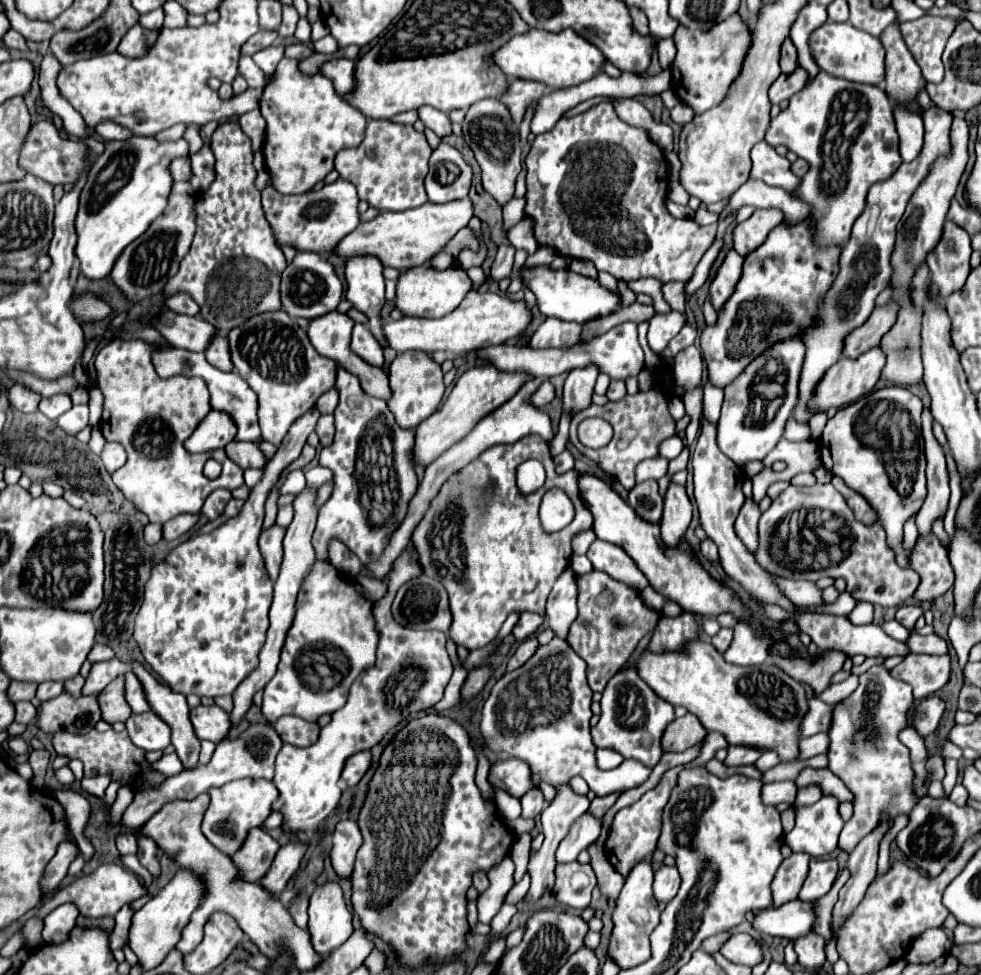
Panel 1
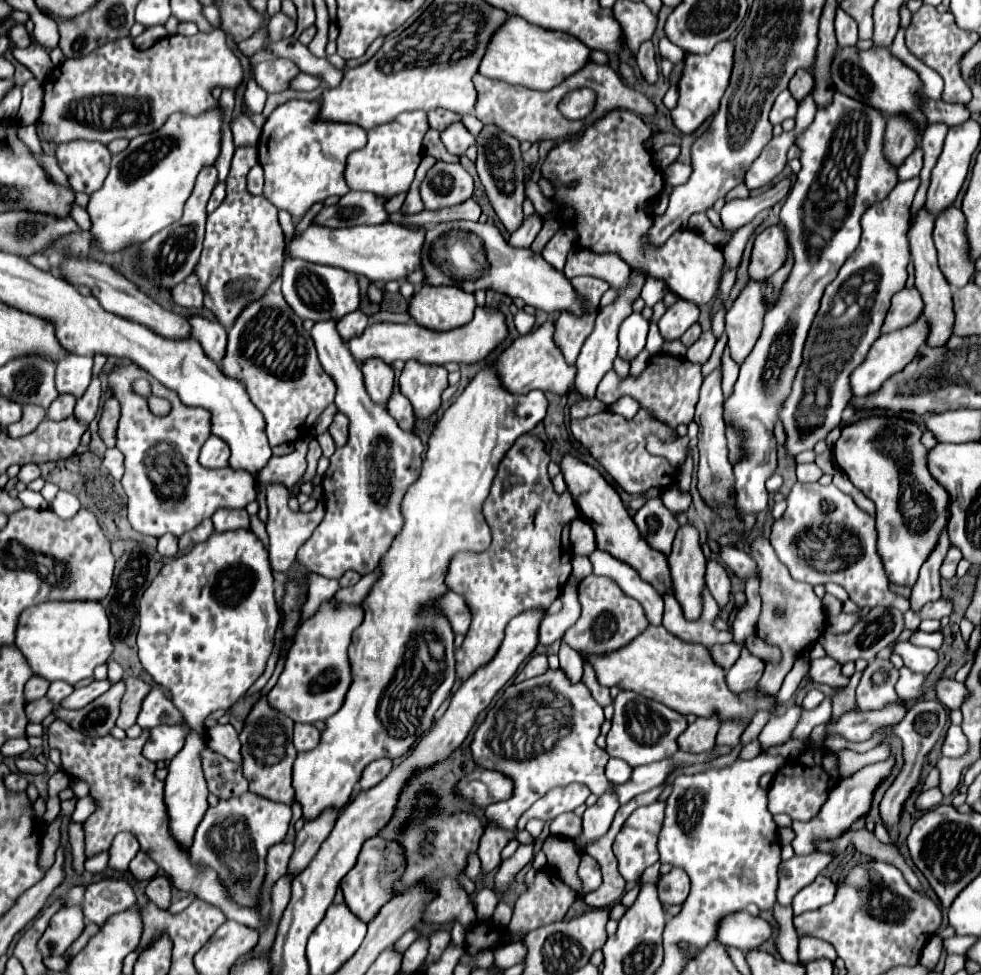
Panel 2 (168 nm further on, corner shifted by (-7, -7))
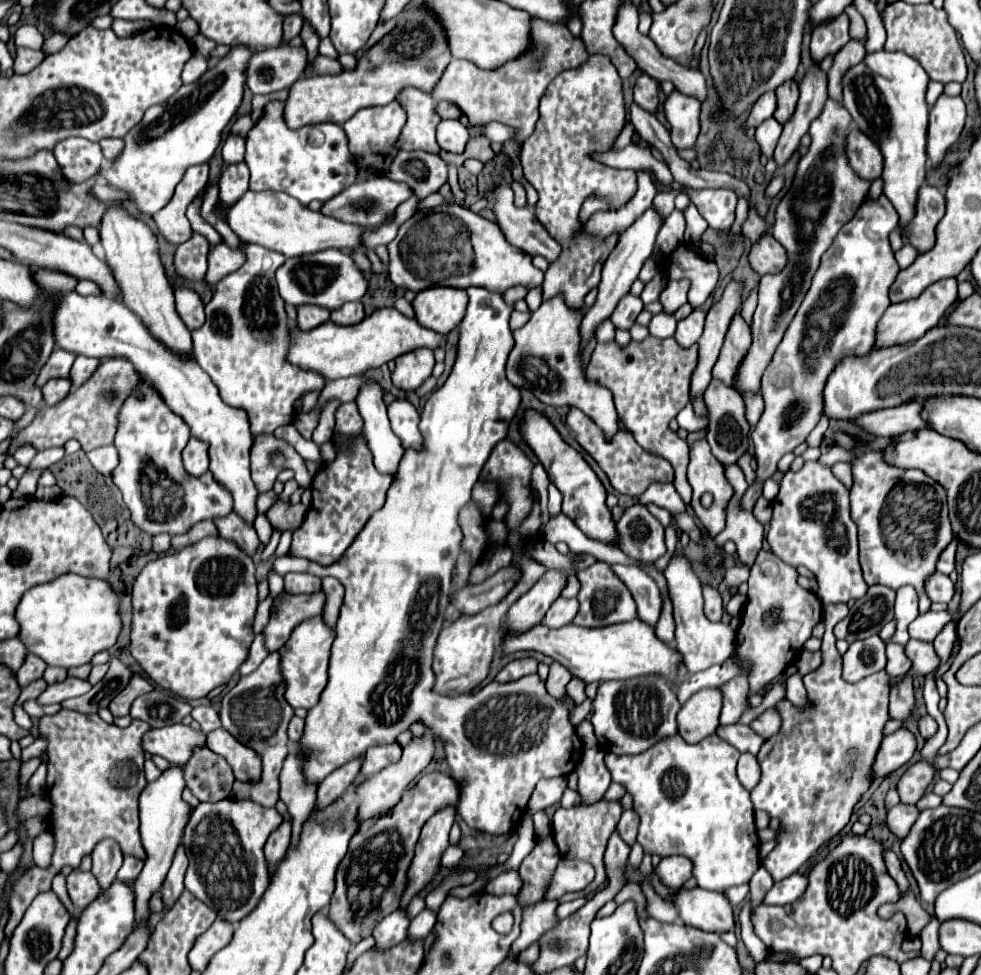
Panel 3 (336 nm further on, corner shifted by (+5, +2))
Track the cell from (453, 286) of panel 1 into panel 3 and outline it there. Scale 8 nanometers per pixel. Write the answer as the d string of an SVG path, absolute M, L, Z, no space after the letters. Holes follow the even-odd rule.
M429 287L411 301L415 319L437 333L447 335L465 317L467 293L455 287Z

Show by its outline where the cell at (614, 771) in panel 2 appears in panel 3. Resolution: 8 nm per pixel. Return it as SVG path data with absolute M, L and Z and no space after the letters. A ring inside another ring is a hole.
M677 735L655 743L641 755L605 755L605 765L611 771L613 781L625 785L627 793L633 795L633 809L641 817L637 843L643 847L643 851L659 857L683 855L691 859L697 887L717 893L725 893L729 887L749 883L749 879L761 867L753 803L749 799L749 791L737 777L739 755L739 749L719 739L717 735L709 735L695 745L685 743L683 737Z

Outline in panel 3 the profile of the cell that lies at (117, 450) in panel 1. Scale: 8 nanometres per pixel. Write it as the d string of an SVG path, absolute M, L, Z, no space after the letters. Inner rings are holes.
M113 445L109 447L97 447L87 453L87 459L101 475L111 475L111 471L117 467L117 449Z

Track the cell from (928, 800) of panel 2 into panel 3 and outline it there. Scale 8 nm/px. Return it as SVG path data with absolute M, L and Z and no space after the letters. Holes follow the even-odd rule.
M897 803L895 807L889 809L887 813L887 823L889 827L897 833L897 837L905 837L909 827L913 825L913 821L917 819L919 809L915 805L905 805L905 803Z

